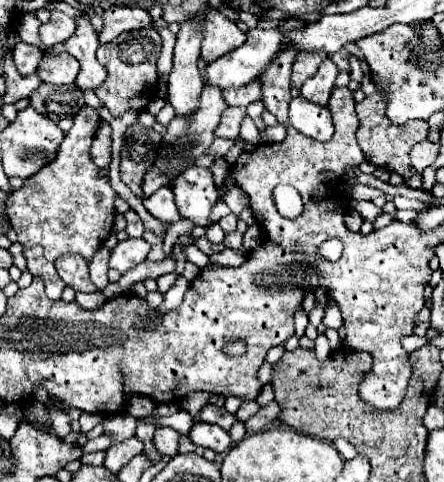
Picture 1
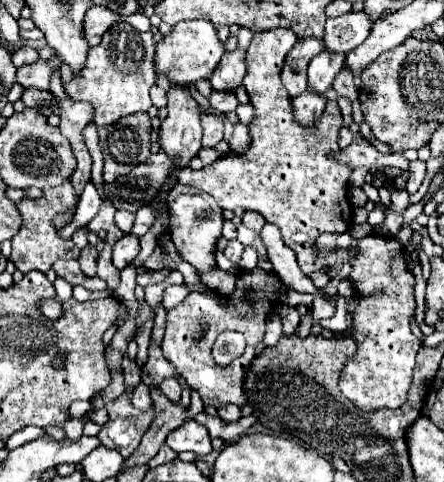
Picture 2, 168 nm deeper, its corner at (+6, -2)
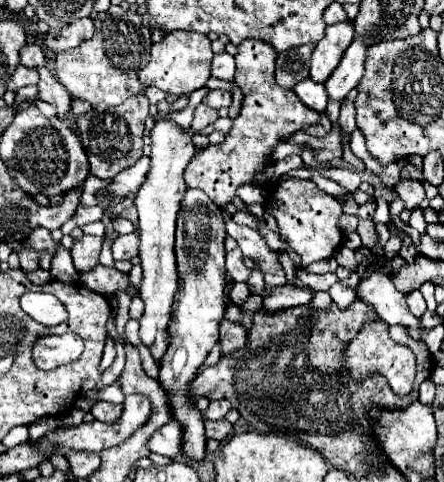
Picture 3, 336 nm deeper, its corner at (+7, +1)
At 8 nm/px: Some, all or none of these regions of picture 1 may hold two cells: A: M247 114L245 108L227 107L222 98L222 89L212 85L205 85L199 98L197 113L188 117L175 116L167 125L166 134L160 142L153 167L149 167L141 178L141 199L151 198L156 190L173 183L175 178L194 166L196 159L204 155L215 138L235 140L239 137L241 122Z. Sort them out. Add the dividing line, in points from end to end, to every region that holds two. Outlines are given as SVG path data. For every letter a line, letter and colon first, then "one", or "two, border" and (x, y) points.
A: two, border (226, 106), (221, 112), (219, 121), (213, 130), (215, 137)

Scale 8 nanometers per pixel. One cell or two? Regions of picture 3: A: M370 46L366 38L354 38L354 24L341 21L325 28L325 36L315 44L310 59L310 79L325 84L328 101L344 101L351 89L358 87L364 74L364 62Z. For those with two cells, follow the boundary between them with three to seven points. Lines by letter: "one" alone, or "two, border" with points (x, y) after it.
A: two, border (354, 38), (346, 47), (338, 64), (324, 83)

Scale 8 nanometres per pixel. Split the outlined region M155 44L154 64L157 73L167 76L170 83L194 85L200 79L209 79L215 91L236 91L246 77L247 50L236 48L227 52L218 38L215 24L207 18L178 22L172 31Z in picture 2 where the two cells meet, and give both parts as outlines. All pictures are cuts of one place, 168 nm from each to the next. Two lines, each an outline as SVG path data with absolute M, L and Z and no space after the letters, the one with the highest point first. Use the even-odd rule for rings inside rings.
M207 18L178 22L172 31L155 44L154 64L157 73L167 76L170 83L194 85L200 79L210 79L212 71L227 52L225 43L218 38L215 24Z
M242 48L224 53L209 79L213 90L236 91L243 86L246 77L246 54L247 50Z

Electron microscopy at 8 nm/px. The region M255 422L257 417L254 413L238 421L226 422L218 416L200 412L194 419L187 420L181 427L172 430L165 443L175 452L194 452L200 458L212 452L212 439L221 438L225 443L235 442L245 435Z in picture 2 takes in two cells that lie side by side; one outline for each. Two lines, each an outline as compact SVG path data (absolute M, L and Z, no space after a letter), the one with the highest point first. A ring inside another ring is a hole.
M200 412L194 416L198 424L206 428L212 439L221 438L225 443L235 442L238 438L245 435L249 428L257 422L254 413L246 415L238 421L226 422L218 416L210 416L206 412Z
M193 419L172 430L166 437L165 443L175 452L194 452L199 458L207 456L213 450L210 433Z

